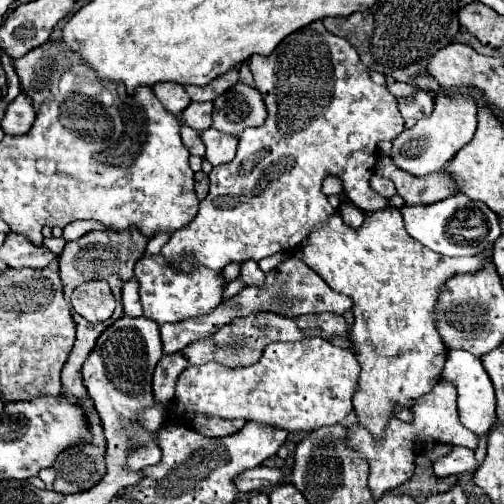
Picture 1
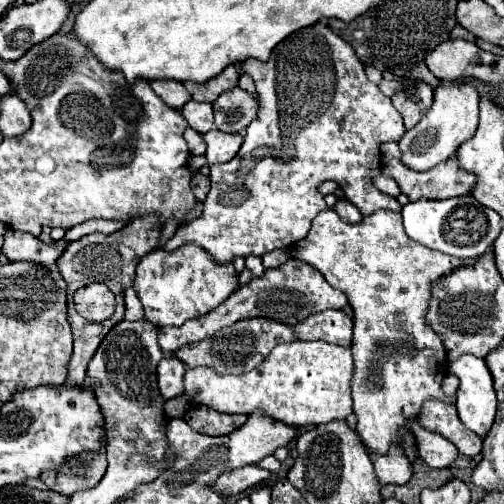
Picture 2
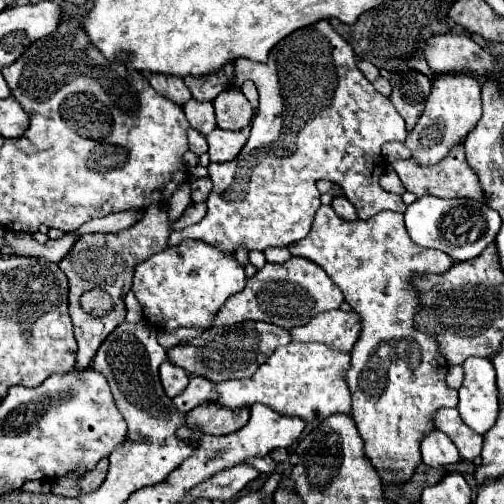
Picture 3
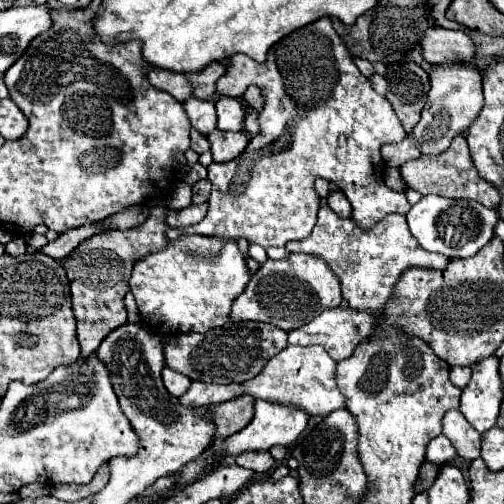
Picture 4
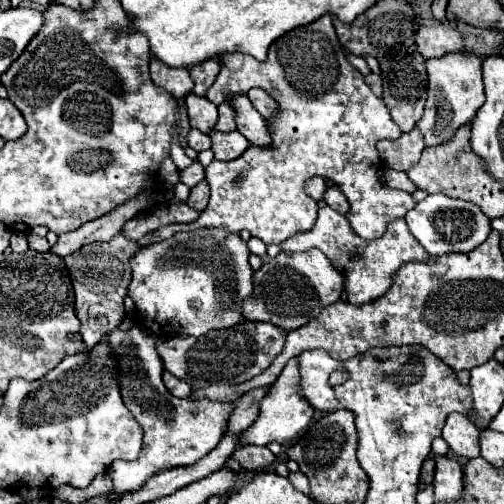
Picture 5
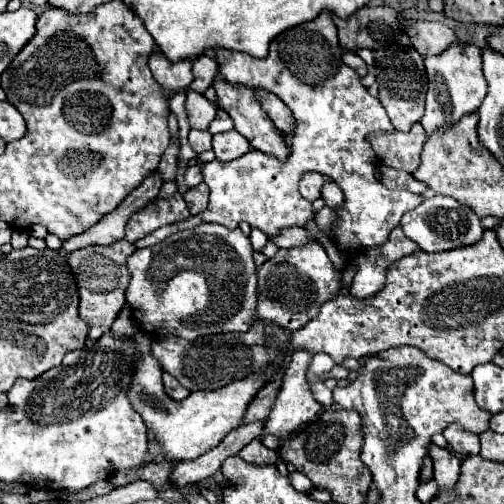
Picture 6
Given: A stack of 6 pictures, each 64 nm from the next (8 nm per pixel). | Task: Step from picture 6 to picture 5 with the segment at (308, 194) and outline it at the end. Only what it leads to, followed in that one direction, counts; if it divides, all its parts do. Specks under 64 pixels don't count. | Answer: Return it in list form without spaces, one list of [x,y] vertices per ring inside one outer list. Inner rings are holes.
[[[314,176],[312,180],[308,180],[308,194],[310,194],[314,200],[322,200],[326,188],[328,188],[328,184],[326,184],[324,178],[316,178],[316,176]]]

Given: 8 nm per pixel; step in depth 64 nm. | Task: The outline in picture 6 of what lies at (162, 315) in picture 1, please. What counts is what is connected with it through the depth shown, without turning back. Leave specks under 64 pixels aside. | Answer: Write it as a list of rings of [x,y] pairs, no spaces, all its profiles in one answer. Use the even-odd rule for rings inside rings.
[[[200,224],[194,230],[180,230],[168,236],[164,242],[140,248],[128,258],[132,274],[126,290],[126,300],[132,306],[138,326],[152,336],[180,336],[194,340],[216,332],[244,332],[256,320],[256,266],[252,262],[252,244],[240,228],[228,230],[216,224]]]

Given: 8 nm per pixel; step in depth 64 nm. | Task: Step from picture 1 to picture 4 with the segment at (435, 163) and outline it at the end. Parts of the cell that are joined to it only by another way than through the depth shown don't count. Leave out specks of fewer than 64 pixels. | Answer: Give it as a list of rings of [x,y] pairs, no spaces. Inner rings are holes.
[[[444,64],[444,68],[432,68],[430,92],[422,110],[420,122],[412,130],[412,138],[420,146],[422,156],[440,156],[448,150],[452,140],[464,134],[482,110],[482,74],[476,68],[464,68],[464,64]]]

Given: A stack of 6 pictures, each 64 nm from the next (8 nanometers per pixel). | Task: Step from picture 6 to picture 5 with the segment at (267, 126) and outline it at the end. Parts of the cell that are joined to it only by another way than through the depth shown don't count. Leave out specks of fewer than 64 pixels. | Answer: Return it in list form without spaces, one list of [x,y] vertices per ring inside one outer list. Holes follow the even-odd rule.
[[[246,94],[234,96],[230,100],[230,104],[234,104],[236,124],[238,124],[240,134],[244,134],[250,140],[250,144],[254,144],[254,146],[268,146],[270,134],[268,134],[268,128],[266,128],[266,120],[250,104],[248,96]]]

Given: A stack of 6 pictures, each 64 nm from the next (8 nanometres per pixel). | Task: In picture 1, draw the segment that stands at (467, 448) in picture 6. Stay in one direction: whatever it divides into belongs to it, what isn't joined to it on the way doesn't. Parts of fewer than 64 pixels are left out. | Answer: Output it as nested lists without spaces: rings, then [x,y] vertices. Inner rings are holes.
[[[438,382],[428,394],[420,396],[414,406],[412,406],[412,422],[406,424],[398,418],[390,418],[384,436],[380,440],[376,440],[368,428],[364,428],[362,424],[352,424],[346,428],[348,434],[344,438],[344,444],[348,450],[358,452],[370,466],[370,474],[368,474],[368,488],[372,492],[374,500],[380,500],[386,492],[394,490],[396,486],[404,484],[412,474],[414,474],[414,460],[418,454],[424,452],[424,444],[426,442],[438,442],[442,440],[442,444],[450,444],[450,446],[466,446],[466,448],[476,448],[478,444],[478,436],[474,432],[470,432],[468,428],[462,426],[462,422],[458,420],[458,410],[456,410],[456,390],[450,388],[450,384]]]

